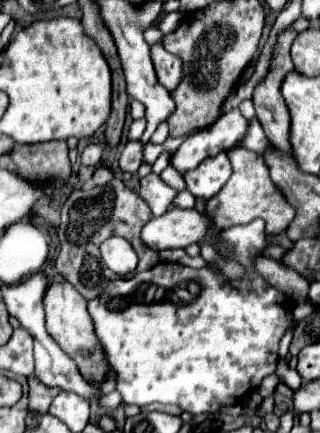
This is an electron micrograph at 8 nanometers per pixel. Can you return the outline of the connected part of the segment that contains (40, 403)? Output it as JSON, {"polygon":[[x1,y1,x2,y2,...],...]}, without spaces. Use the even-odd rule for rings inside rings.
{"polygon":[[35,375,29,377,29,407,33,409,33,413,39,413,39,415,47,413,47,409,57,393,59,393,59,389,43,385]]}

